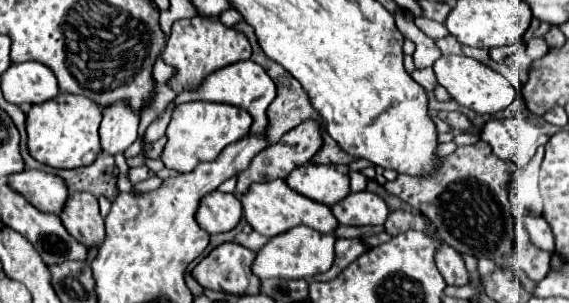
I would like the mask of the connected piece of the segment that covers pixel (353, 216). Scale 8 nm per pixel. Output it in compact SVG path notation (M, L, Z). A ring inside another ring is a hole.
M369 191L351 193L331 207L341 225L383 225L389 217L389 207L381 197Z

